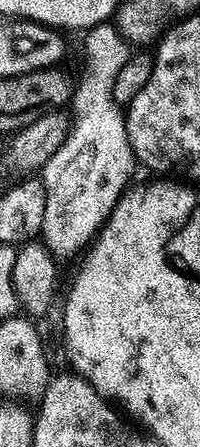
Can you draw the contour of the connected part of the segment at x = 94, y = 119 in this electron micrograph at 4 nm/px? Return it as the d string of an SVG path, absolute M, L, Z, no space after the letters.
M109 21L89 28L84 32L83 39L85 72L71 98L71 107L81 116L72 122L69 136L45 162L39 175L47 197L40 238L58 261L76 260L92 244L97 232L105 226L105 220L130 186L129 178L135 168L133 150L125 128L125 111L122 104L113 100L115 77L119 69L127 65L131 44Z

